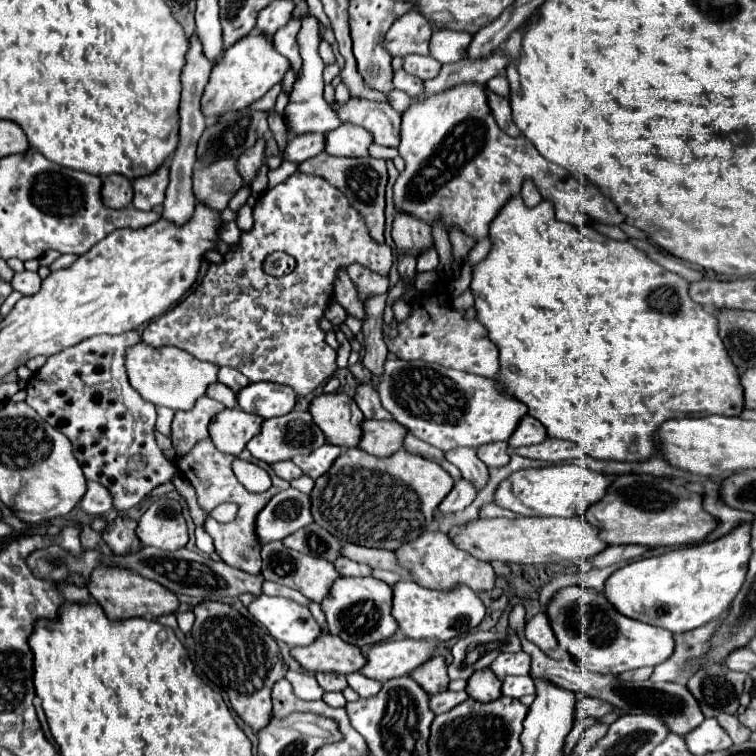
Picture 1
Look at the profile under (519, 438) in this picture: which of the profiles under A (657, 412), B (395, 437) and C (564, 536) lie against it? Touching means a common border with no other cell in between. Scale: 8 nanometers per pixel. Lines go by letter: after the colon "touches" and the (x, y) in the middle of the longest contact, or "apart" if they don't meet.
A: touches (540, 422)
B: apart
C: apart

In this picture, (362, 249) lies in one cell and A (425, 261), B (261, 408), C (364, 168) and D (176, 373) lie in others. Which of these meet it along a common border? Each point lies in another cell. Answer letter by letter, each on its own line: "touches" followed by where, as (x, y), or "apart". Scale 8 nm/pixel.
A: apart
B: touches (277, 382)
C: touches (345, 199)
D: touches (182, 350)

